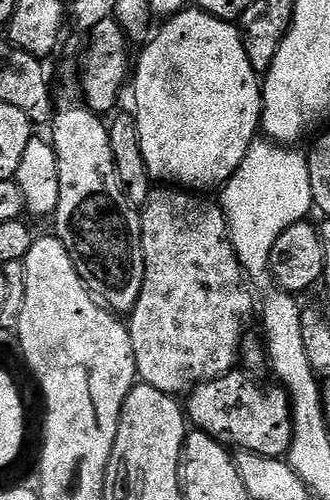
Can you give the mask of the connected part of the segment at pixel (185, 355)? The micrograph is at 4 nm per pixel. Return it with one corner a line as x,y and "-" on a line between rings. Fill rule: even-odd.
163,185
158,189
152,190
151,196
147,198
146,203
141,208
141,218
143,220
141,225
141,245
143,246
143,256
145,257
145,281
141,285
141,297
137,297
137,305
129,313
129,330
133,341
133,357
135,358
135,370
138,378
144,383
153,385
153,389
161,389
166,395
178,396
180,393
190,391
196,383
204,383
236,370
237,364
241,359
241,344
245,338
243,326
246,325
251,311
253,315
257,307
256,300
251,300
252,292
245,286
243,266
240,265
237,253
233,249
229,225
222,206
218,202
210,203
207,199
210,198
204,197
199,193

